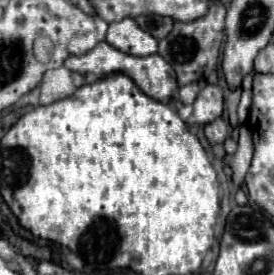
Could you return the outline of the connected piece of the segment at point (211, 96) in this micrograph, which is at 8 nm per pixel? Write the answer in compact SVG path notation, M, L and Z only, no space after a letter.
M207 84L197 96L197 100L193 104L193 114L187 120L187 124L189 126L193 126L193 124L207 126L213 120L217 120L221 114L223 114L223 90L219 86Z

